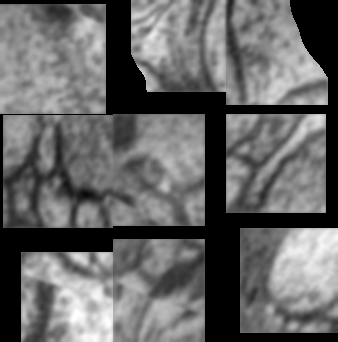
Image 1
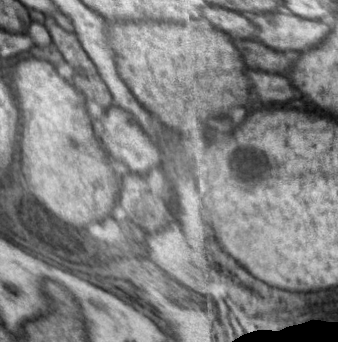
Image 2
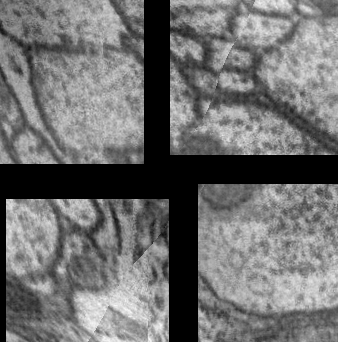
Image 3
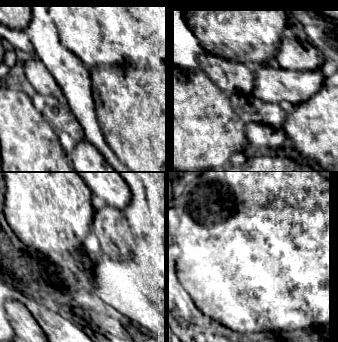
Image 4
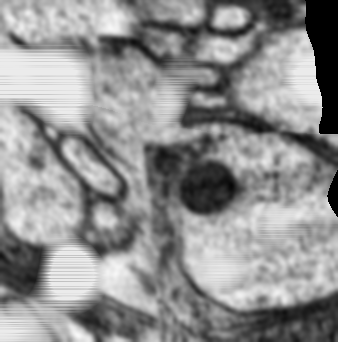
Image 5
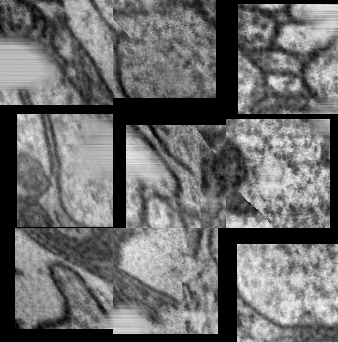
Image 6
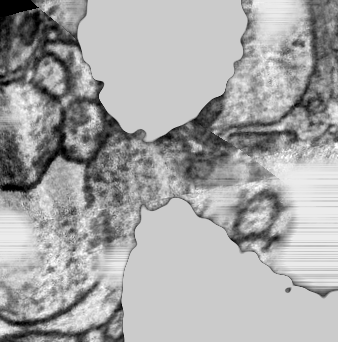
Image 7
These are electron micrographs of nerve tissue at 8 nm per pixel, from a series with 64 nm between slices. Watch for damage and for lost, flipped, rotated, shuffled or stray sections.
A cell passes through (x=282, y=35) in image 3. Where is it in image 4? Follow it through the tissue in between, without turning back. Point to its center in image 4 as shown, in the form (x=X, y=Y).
(x=280, y=85)

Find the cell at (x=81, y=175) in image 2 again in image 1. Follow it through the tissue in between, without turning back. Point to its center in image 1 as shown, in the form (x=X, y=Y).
(x=320, y=254)

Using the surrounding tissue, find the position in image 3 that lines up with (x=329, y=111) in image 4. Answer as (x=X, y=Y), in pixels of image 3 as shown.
(x=304, y=57)

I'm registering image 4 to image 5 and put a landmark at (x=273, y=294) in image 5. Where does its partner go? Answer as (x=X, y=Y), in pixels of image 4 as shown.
(x=270, y=315)

